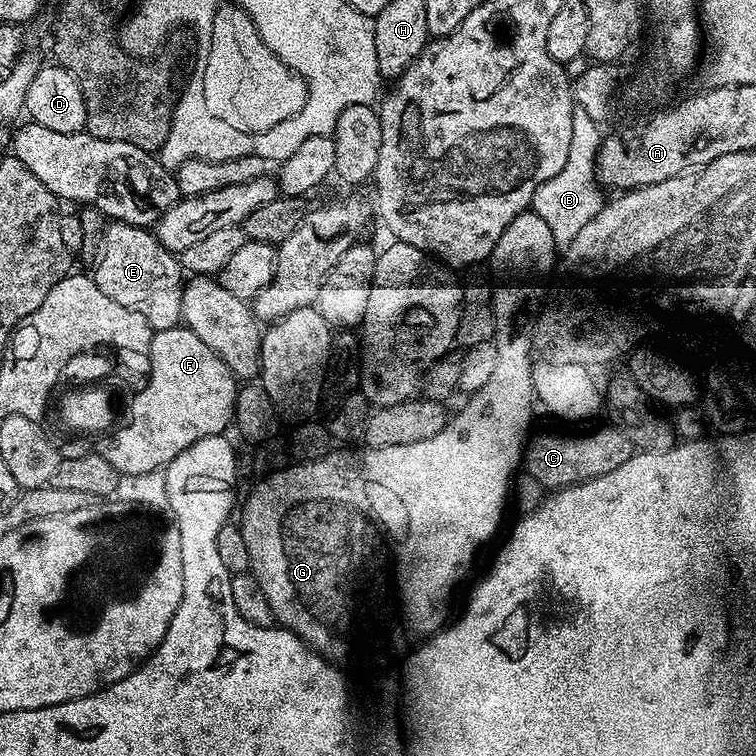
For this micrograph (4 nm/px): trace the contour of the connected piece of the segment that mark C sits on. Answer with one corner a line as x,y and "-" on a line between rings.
611,426
603,427
597,432
584,432
581,436
571,436
568,432
540,432
537,436
535,433
527,441
522,457
527,475
538,478
544,489
555,490
590,482
590,478
618,470
622,462
630,462
634,454
632,443
626,434
622,434
622,430

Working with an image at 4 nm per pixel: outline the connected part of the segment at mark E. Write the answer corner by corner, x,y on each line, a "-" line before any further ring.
122,223
105,227
94,265
94,279
98,290
102,290
102,294
106,294
106,298
111,298
113,302
118,302
130,310
138,310
138,314
142,314
142,318
146,318
146,322
150,322
150,326
157,332
175,328
181,323
180,311
185,281
180,280
180,276
182,277
182,269
179,259
169,248
162,246
155,231

